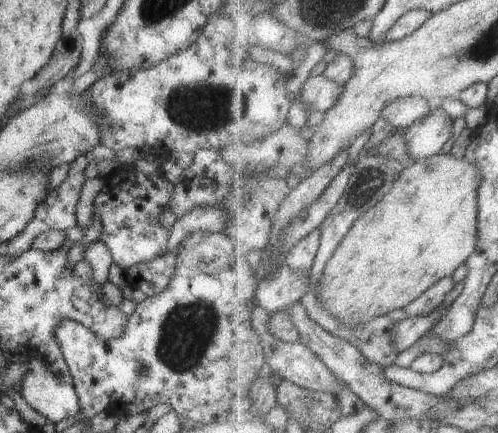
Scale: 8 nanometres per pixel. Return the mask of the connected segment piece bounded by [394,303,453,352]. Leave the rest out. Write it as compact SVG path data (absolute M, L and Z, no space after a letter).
M444 303L429 315L410 316L408 319L400 321L397 324L394 338L396 346L401 352L412 348L424 335L427 335L435 328L452 307L453 304Z

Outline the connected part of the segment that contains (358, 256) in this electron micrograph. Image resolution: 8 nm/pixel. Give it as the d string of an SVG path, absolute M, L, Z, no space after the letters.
M438 154L408 165L386 198L368 211L331 258L316 292L321 305L350 325L406 308L442 279L467 264L479 245L481 168L466 157Z

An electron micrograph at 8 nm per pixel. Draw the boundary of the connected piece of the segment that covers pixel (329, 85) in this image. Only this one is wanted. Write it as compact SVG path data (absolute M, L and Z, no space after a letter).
M324 73L312 76L302 95L312 110L327 113L340 102L345 93L345 86L346 84L336 82Z

